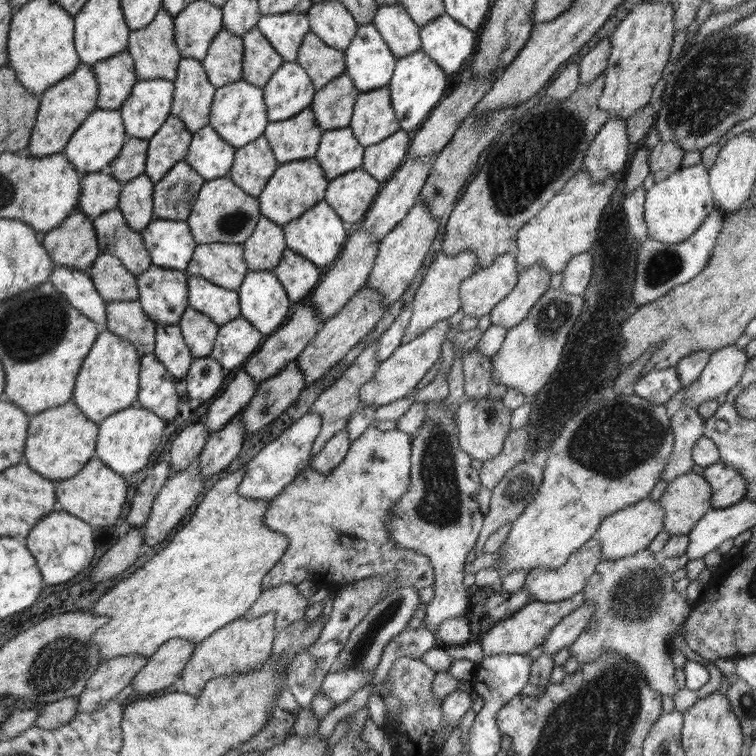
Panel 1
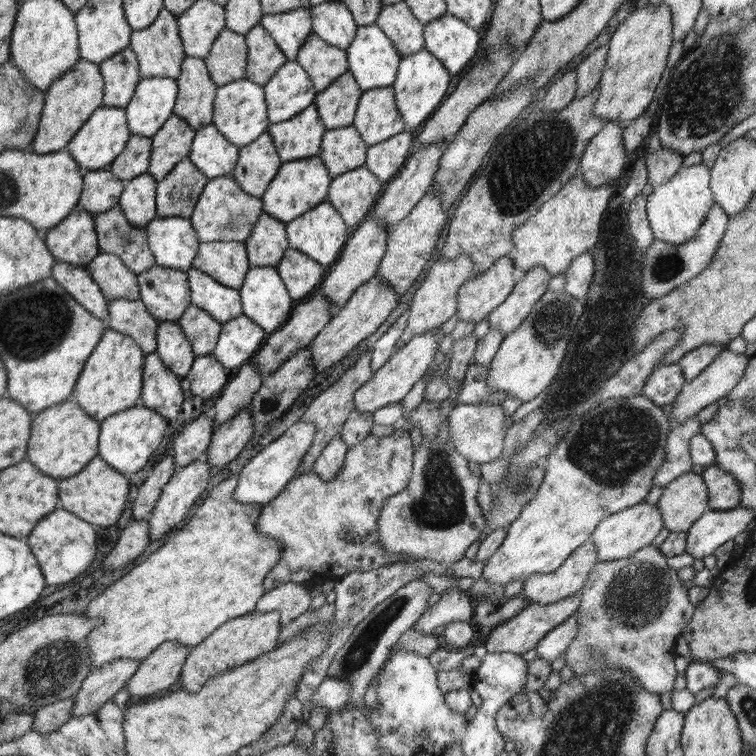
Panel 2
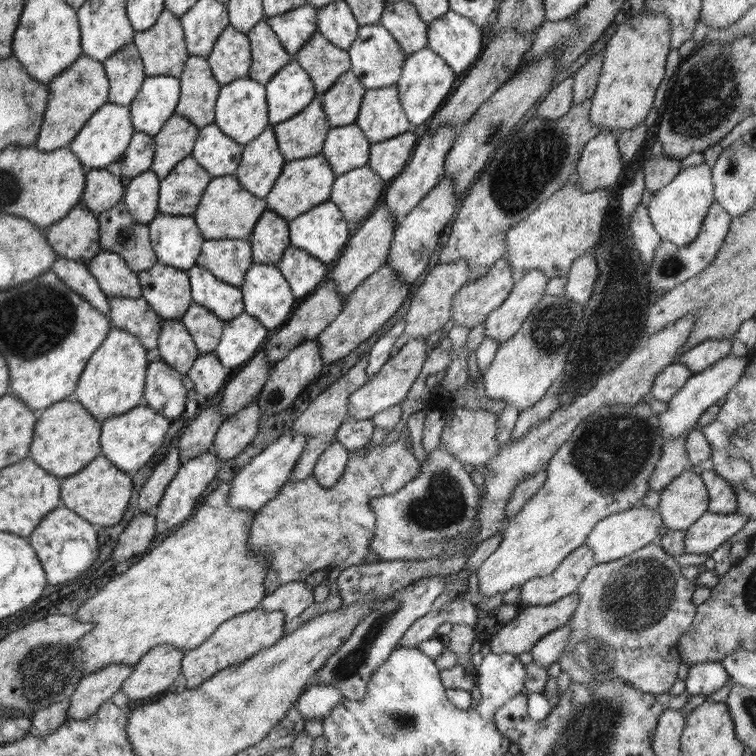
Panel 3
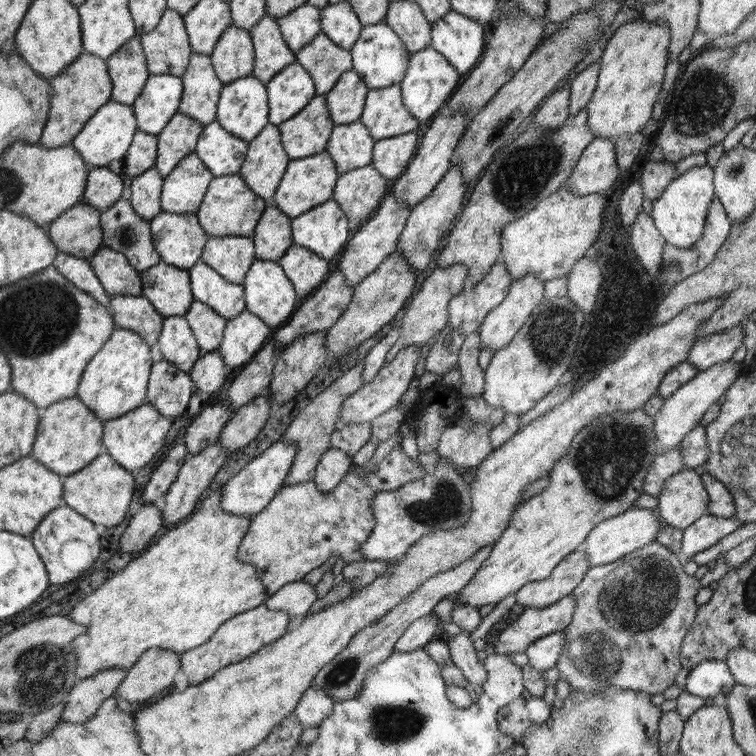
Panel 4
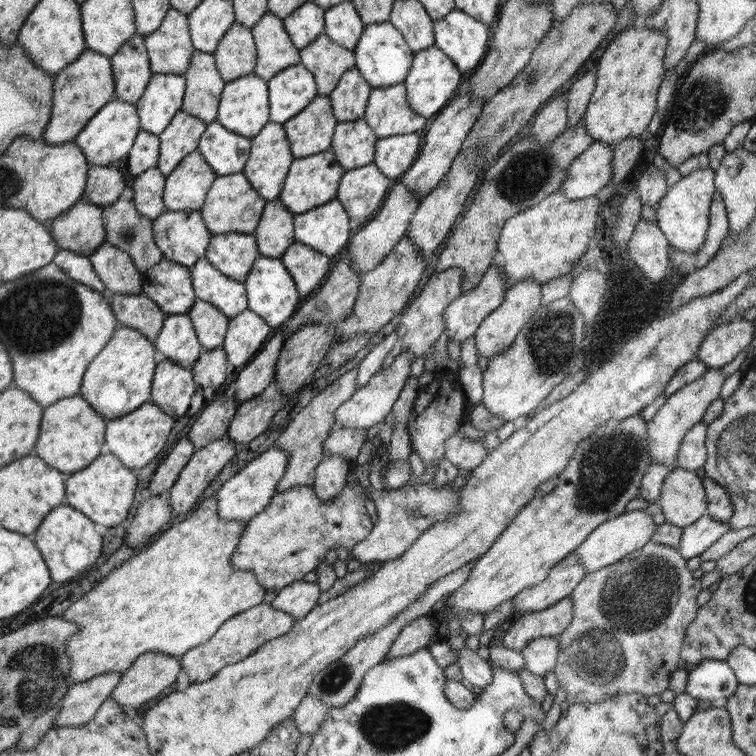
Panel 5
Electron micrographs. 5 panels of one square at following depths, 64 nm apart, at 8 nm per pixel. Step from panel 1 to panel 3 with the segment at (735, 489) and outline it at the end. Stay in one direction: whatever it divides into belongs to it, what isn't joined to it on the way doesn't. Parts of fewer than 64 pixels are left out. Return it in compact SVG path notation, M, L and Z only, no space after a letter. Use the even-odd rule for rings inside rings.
M705 466L700 477L709 495L708 512L722 514L737 512L736 494L734 494L732 486L730 486L724 478L720 478L720 476L708 466Z

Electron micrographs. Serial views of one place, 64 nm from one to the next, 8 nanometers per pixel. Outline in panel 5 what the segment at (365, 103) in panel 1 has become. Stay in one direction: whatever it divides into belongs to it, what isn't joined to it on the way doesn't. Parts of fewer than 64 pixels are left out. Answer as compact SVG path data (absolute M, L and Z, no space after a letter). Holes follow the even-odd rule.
M404 83L373 88L363 118L378 138L416 133L427 122L410 109Z

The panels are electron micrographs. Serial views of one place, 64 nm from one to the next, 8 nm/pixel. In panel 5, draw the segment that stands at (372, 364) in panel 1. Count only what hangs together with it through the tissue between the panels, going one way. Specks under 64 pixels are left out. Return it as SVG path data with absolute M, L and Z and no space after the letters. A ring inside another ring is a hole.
M357 367L347 371L330 385L320 391L288 424L288 427L275 440L274 447L284 449L288 453L288 465L284 477L274 489L275 494L286 492L288 488L298 486L313 486L315 472L320 461L323 460L323 444L335 423L336 409L346 402L357 389Z

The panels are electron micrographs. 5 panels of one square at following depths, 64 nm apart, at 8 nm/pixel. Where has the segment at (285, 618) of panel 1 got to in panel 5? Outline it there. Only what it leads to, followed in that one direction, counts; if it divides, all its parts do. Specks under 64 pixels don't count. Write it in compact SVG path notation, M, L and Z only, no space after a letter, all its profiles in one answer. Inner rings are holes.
M296 581L280 590L280 593L270 602L274 609L286 612L295 619L304 618L317 605L322 594L319 584L306 581Z

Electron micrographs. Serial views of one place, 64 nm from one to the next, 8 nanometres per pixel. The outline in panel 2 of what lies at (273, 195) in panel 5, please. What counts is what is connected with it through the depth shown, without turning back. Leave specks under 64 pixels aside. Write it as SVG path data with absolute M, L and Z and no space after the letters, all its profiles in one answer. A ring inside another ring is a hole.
M268 131L239 149L236 166L230 175L244 192L261 198L283 162Z

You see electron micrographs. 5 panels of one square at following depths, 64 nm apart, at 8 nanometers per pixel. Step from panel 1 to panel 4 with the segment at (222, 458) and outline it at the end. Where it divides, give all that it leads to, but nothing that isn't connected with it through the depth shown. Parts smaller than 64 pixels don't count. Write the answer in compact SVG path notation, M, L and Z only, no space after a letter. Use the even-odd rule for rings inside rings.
M267 393L258 395L234 412L219 434L218 441L230 453L243 449L258 436L274 410Z

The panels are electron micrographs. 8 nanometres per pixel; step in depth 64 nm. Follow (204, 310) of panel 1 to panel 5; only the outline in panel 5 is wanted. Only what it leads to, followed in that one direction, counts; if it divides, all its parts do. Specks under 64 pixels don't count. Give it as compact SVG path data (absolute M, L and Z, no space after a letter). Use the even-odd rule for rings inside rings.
M205 257L194 263L190 271L197 299L213 304L230 319L248 309L244 283L230 280L216 270Z

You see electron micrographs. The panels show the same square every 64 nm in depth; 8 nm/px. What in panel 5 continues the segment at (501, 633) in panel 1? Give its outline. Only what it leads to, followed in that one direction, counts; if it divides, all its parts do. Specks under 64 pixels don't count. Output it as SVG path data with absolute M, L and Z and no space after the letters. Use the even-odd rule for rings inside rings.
M568 597L546 610L524 612L507 628L502 644L506 648L521 652L532 639L558 637L566 630L572 619L573 603Z

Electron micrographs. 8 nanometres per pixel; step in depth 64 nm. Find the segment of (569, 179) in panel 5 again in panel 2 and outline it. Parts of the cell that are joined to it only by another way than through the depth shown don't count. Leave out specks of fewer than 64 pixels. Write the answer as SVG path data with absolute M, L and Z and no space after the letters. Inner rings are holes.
M607 122L585 148L578 173L583 176L589 187L596 188L606 183L613 183L617 178L620 178L620 174L625 170L624 165L628 164L628 159L626 157L627 150L623 143L623 130L624 127Z

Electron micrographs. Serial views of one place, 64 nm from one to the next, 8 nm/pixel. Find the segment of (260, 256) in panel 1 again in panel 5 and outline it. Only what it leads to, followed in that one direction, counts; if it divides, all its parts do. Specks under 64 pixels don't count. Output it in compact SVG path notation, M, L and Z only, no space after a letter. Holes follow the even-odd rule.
M279 198L265 203L255 236L261 256L281 259L294 240L294 214L282 204Z

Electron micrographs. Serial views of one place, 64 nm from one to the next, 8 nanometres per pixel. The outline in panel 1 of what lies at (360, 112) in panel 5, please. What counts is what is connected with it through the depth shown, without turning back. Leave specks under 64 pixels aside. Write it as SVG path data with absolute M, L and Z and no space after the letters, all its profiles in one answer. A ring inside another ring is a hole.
M345 72L315 91L310 108L318 127L323 131L349 127L359 94Z

